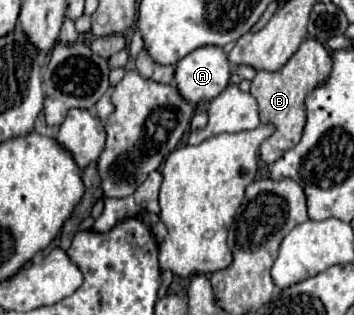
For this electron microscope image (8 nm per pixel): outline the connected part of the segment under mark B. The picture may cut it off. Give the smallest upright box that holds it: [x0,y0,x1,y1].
[251,39,333,163]

